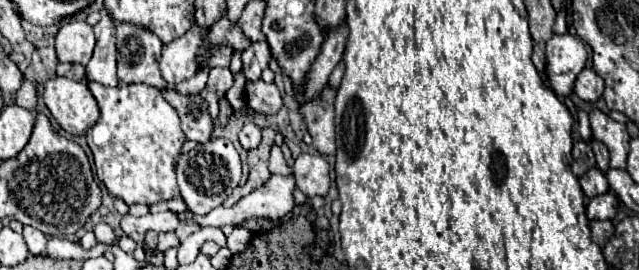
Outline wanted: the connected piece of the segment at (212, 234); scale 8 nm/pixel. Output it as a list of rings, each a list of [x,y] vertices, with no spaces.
[[[204,227],[200,235],[202,235],[202,241],[214,241],[214,243],[218,243],[220,247],[226,245],[224,233],[222,233],[220,229],[216,229],[216,227]]]

